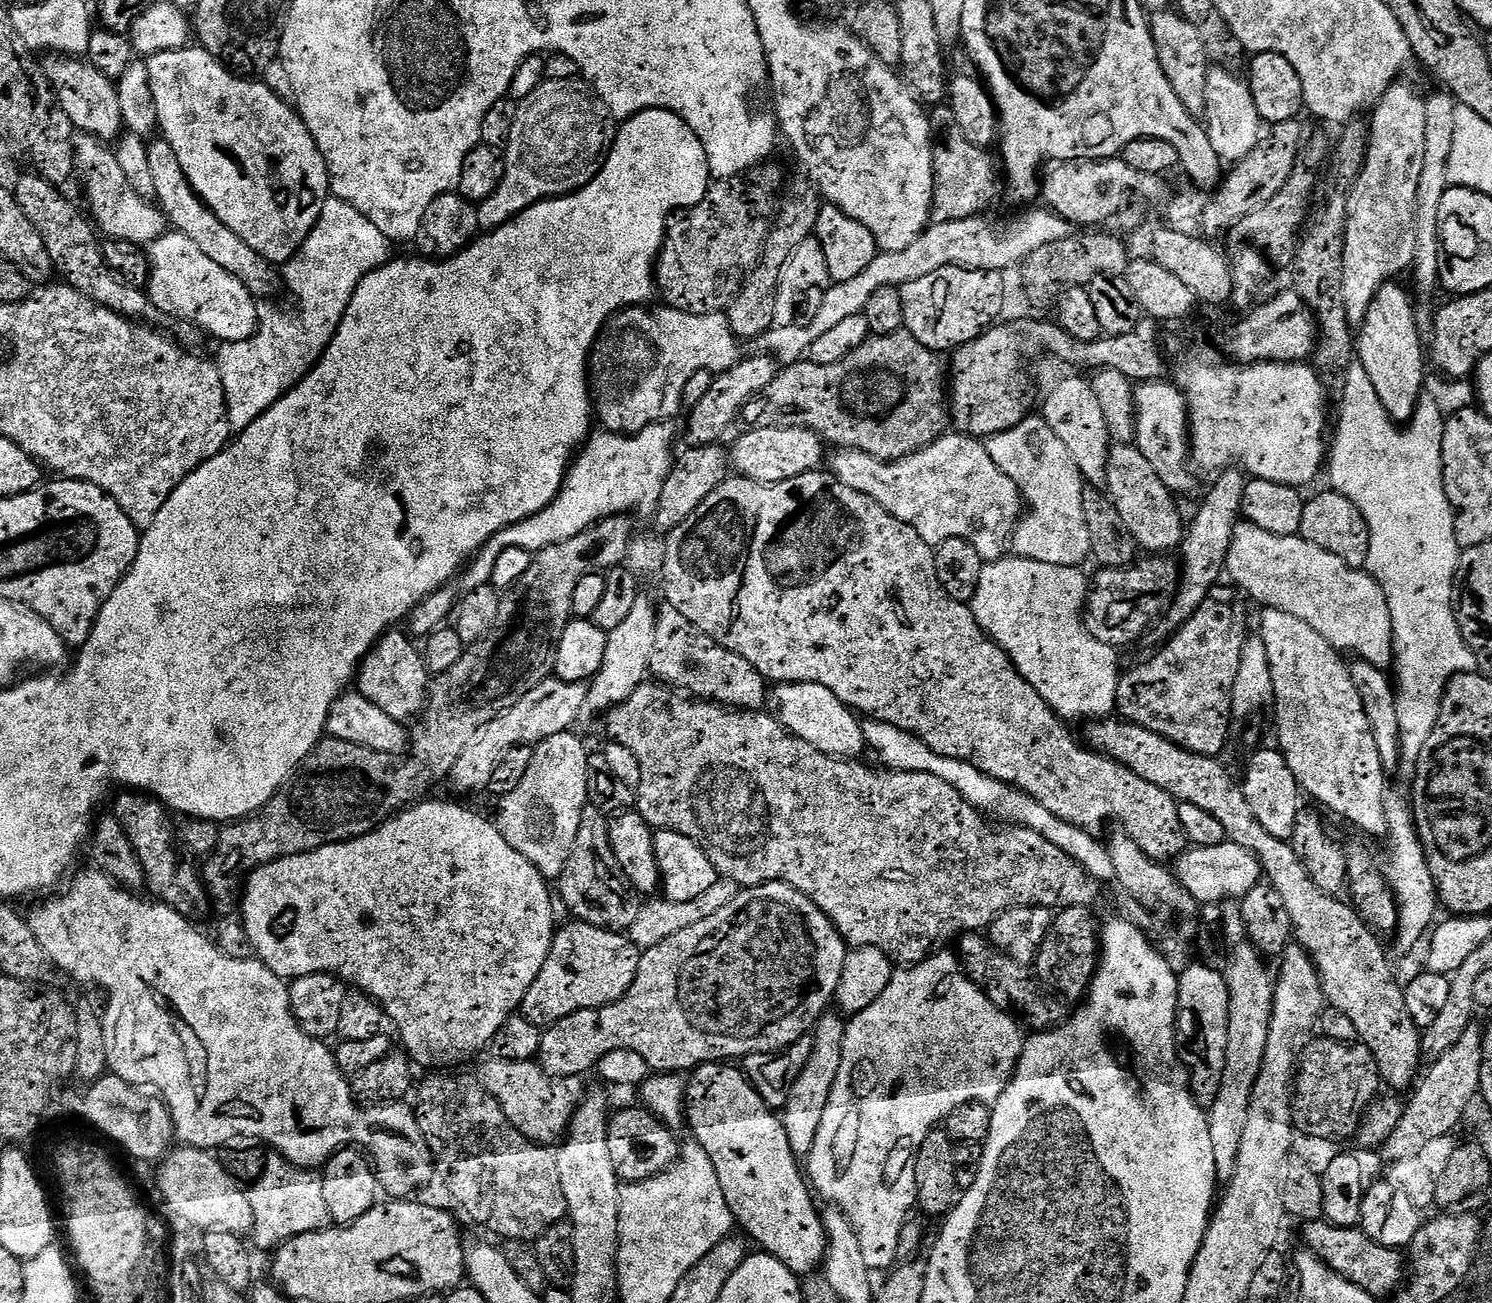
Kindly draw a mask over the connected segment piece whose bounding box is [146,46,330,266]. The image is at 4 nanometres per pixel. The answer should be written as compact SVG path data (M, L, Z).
M195 47L147 57L150 94L156 108L159 135L174 152L174 159L197 199L269 265L283 266L312 233L324 209L324 201L329 199L326 162L308 133L308 127L289 105L288 109L283 104L285 101L281 97L259 79L245 78L229 70L204 47Z

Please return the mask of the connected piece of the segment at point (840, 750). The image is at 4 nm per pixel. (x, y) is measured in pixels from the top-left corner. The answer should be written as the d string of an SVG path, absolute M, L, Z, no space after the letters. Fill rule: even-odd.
M816 683L782 684L774 688L777 719L792 735L809 742L816 750L839 760L857 759L864 750L864 732L850 708L824 686Z

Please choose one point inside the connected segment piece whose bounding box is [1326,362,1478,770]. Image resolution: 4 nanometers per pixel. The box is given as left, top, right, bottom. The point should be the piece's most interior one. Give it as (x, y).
(1395, 477)

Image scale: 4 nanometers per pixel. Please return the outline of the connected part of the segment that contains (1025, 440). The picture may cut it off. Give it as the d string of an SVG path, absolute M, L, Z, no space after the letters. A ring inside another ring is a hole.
M1030 416L1016 427L988 438L985 448L995 466L1016 484L1021 499L1027 506L1027 510L1016 522L1010 536L1010 546L1011 549L1012 546L1014 548L1013 553L1019 558L1061 567L1071 568L1083 565L1082 562L1086 558L1089 559L1092 553L1090 530L1086 527L1081 508L1086 482L1058 436L1039 417Z

